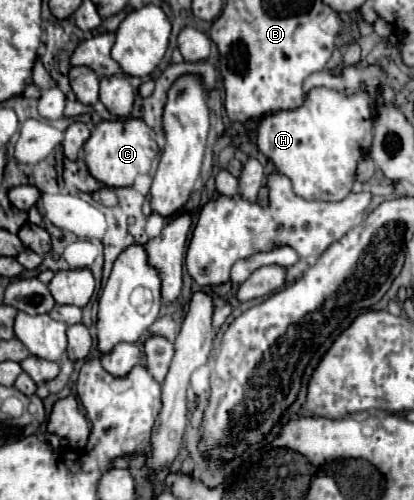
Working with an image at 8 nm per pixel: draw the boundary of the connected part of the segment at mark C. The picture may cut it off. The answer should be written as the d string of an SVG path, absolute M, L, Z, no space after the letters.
M113 119L95 125L89 141L83 145L83 157L91 175L105 183L107 187L127 187L139 173L151 171L151 161L157 157L157 147L153 143L153 129L141 119Z

